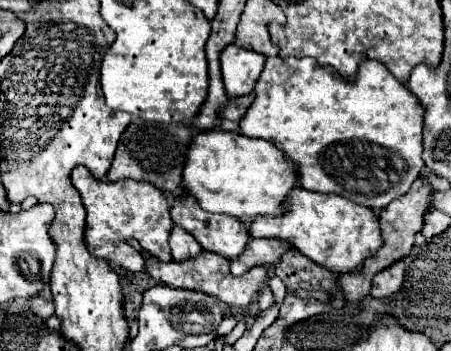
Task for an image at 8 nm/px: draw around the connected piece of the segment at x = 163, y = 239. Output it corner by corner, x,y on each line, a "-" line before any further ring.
78,165
72,171
72,185
82,195
82,203
86,207
86,247
88,251
98,259
108,259
110,265
118,265
126,271
142,271
144,269
144,257
122,241
122,237
134,237
142,249
160,261
172,261
170,247
168,247
168,235
174,227
170,219
170,205
164,197
164,193
154,187
152,183
142,181
102,181
92,177
92,173

